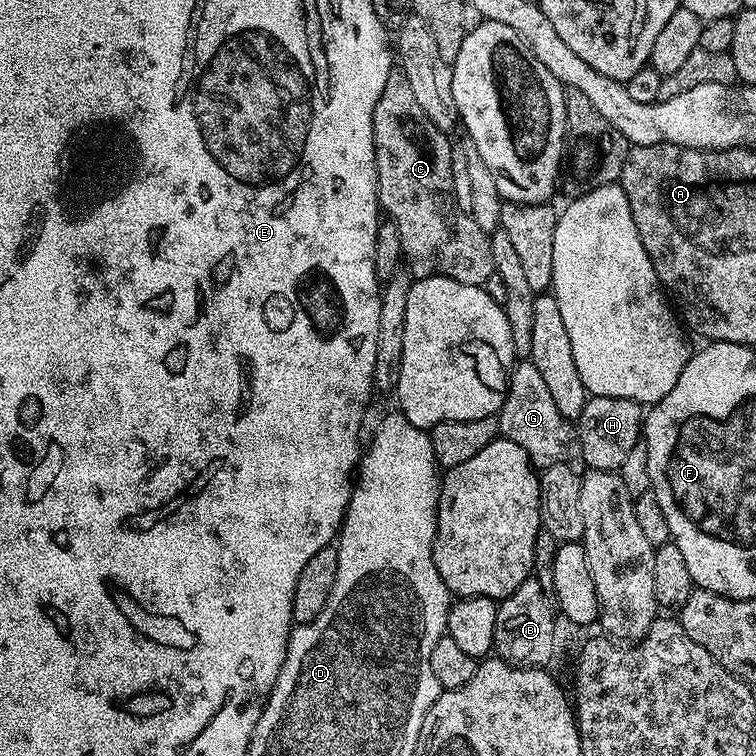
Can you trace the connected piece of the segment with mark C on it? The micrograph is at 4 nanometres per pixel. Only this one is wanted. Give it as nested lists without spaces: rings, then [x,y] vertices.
[[[392,71],[390,78],[386,78],[386,90],[382,90],[382,98],[378,98],[378,106],[374,108],[374,150],[376,151],[376,169],[378,170],[378,198],[383,215],[396,227],[400,235],[403,267],[409,277],[418,280],[427,276],[445,276],[454,278],[458,282],[483,286],[486,278],[490,278],[490,274],[493,272],[490,258],[490,236],[489,233],[478,230],[478,222],[474,222],[474,218],[456,204],[456,198],[452,194],[452,145],[453,141],[450,139],[449,133],[438,130],[438,126],[434,126],[434,122],[430,122],[430,118],[426,118],[426,110],[422,110],[422,106],[418,106],[414,90],[410,87],[410,78],[406,78],[406,74],[402,71]]]

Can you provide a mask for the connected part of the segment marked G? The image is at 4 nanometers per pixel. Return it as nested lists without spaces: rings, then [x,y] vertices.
[[[520,362],[513,367],[508,377],[508,395],[504,397],[498,419],[500,436],[518,442],[535,469],[543,470],[580,460],[580,436],[576,433],[576,424],[560,413],[546,381],[538,374],[538,366],[531,362]]]

